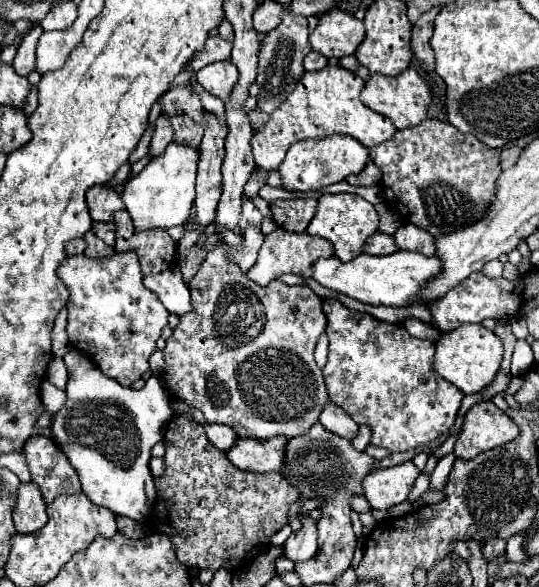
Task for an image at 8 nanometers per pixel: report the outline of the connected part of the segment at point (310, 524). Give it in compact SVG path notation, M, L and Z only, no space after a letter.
M300 512L300 516L304 518L302 530L292 532L290 538L282 546L284 556L292 562L306 562L306 560L314 558L316 548L318 548L318 544L316 544L316 522L306 518L306 512Z

